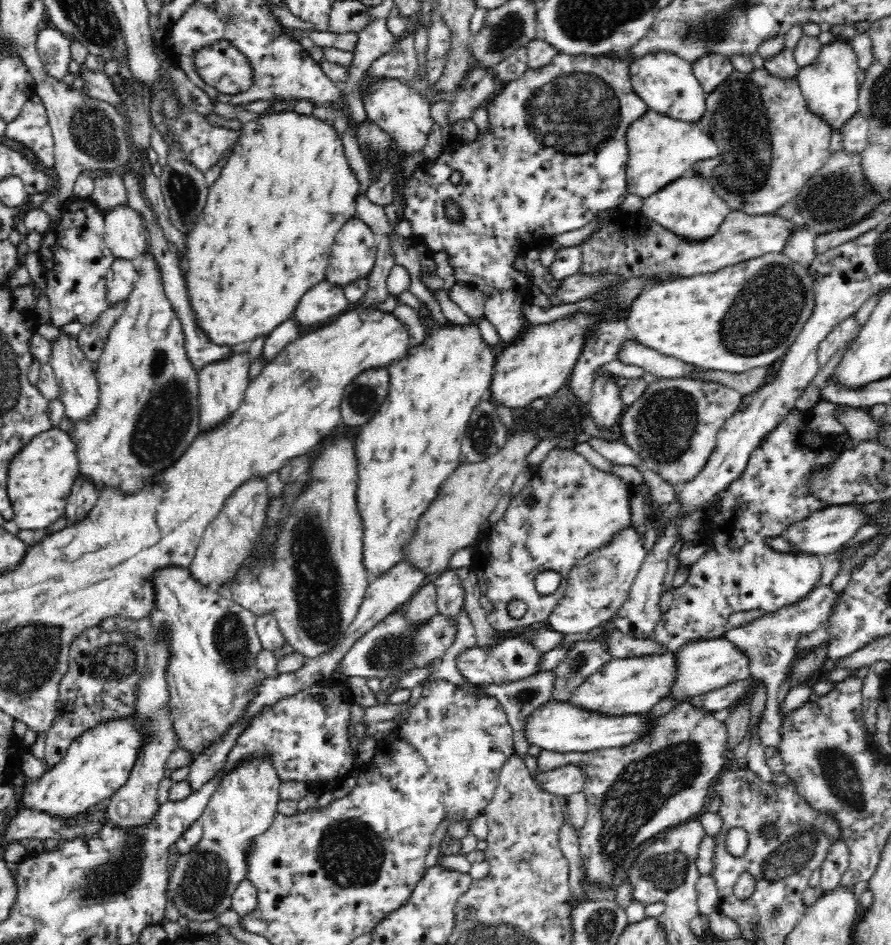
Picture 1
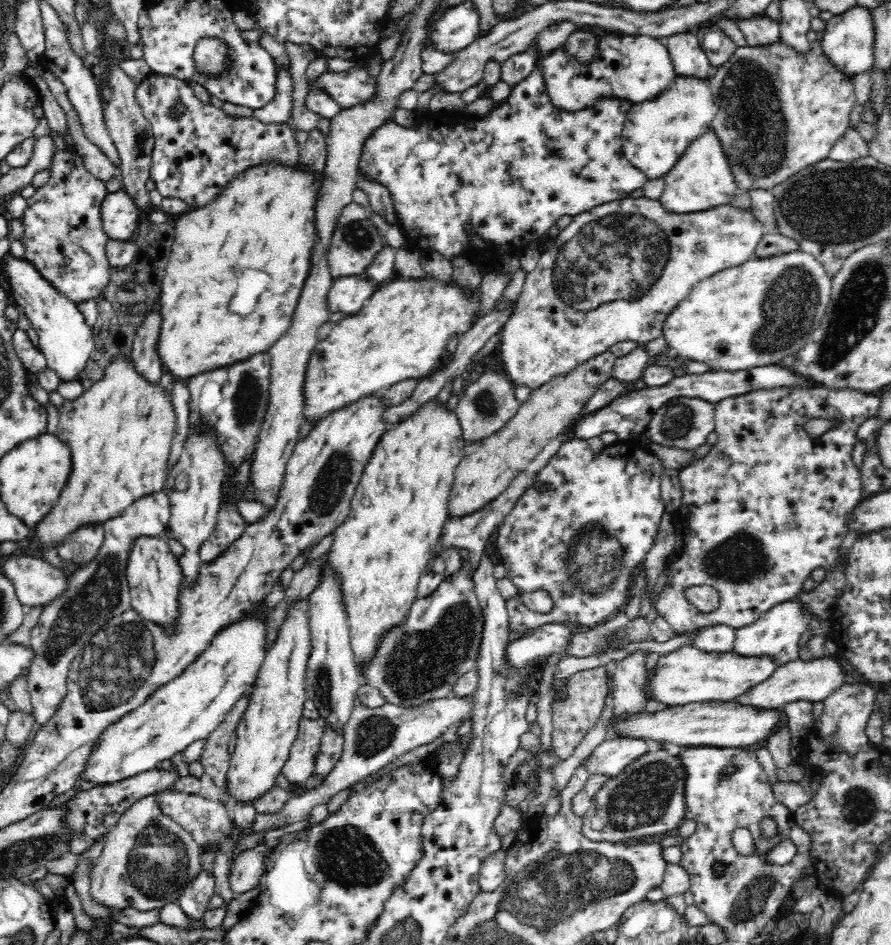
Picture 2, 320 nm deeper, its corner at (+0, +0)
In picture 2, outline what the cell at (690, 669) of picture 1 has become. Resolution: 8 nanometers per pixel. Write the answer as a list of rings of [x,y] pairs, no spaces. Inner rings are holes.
[[[797,599],[778,604],[752,624],[739,628],[731,650],[738,656],[767,656],[776,665],[798,659],[800,636],[808,628],[810,616],[812,616],[810,612],[801,609]]]

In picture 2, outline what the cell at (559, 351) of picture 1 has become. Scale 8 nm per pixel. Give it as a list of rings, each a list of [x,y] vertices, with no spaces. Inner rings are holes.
[[[629,196],[628,199],[602,204],[592,211],[574,217],[572,223],[561,230],[560,235],[554,240],[554,246],[550,250],[543,251],[537,267],[525,278],[520,298],[515,298],[516,310],[514,310],[512,318],[501,329],[501,342],[498,345],[499,358],[503,364],[502,371],[516,387],[528,386],[533,391],[549,380],[572,372],[587,360],[610,351],[610,346],[614,346],[614,344],[626,341],[644,343],[660,338],[665,316],[694,288],[694,285],[718,272],[740,266],[747,260],[753,259],[766,232],[762,222],[756,219],[754,209],[747,211],[734,208],[732,205],[724,205],[714,208],[712,211],[690,215],[672,215],[672,213],[664,211],[659,200],[651,200],[645,196],[639,198]]]

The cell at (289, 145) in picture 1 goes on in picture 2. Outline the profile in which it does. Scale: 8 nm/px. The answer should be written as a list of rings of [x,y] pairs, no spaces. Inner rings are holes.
[[[268,159],[257,165],[252,165],[239,172],[228,184],[221,188],[216,198],[202,206],[202,208],[190,208],[182,213],[173,222],[174,243],[171,247],[169,258],[165,266],[165,277],[162,280],[160,294],[160,312],[162,313],[162,330],[160,330],[159,354],[162,359],[163,370],[169,370],[174,379],[185,380],[196,373],[207,371],[222,365],[229,365],[236,361],[243,361],[256,354],[267,352],[276,340],[290,328],[294,316],[296,304],[300,300],[300,292],[306,284],[310,268],[313,266],[312,250],[319,240],[319,228],[317,228],[317,205],[322,196],[322,182],[324,182],[324,170],[314,171],[306,169],[304,163],[286,165],[278,159]],[[274,280],[274,282],[272,282]],[[264,288],[264,290],[262,290]],[[258,300],[264,300],[264,308],[258,308]],[[256,304],[256,306],[254,306]],[[252,306],[252,308],[250,308]]]

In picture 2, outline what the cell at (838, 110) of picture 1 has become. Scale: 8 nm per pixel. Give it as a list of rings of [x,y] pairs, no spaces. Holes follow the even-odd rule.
[[[861,6],[852,9],[849,12],[834,15],[831,20],[825,22],[825,33],[820,41],[821,48],[819,50],[837,72],[841,72],[846,78],[850,79],[860,73],[869,71],[874,60],[874,25],[871,10]]]

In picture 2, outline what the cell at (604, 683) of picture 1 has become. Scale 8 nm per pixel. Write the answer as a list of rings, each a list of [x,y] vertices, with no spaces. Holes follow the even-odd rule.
[[[685,645],[660,657],[642,686],[644,699],[666,705],[684,705],[708,700],[735,701],[748,688],[760,684],[777,667],[767,656],[738,656],[734,651],[708,652]]]

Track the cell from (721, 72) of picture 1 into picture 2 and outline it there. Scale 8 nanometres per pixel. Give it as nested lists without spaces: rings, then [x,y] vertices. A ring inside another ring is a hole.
[[[684,32],[669,36],[667,40],[666,47],[678,74],[698,80],[709,80],[712,77],[716,66],[707,57],[698,35]]]

